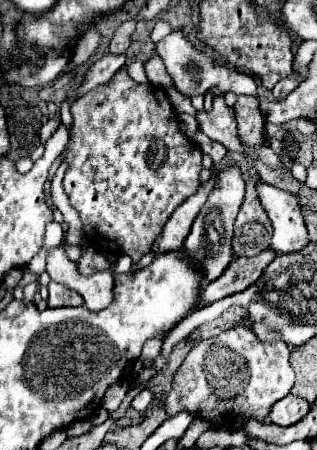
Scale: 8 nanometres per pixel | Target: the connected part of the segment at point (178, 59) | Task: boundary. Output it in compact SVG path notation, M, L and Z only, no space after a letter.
M175 29L167 37L163 37L157 43L157 53L163 59L163 63L167 67L167 73L173 79L177 91L187 95L187 97L205 95L207 89L219 89L221 93L233 91L235 95L257 95L257 83L255 83L253 75L231 71L231 69L215 63L207 53L203 53L201 49L197 49L195 45L189 43L183 29Z

